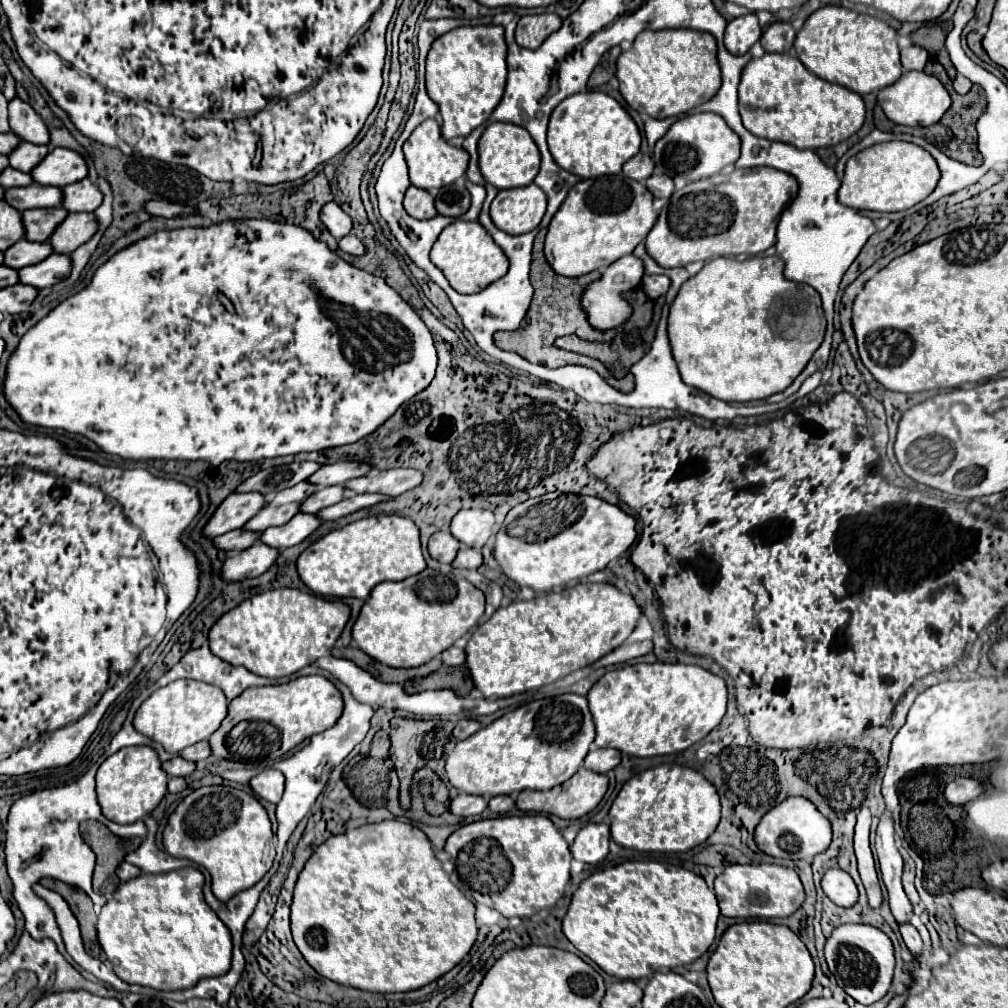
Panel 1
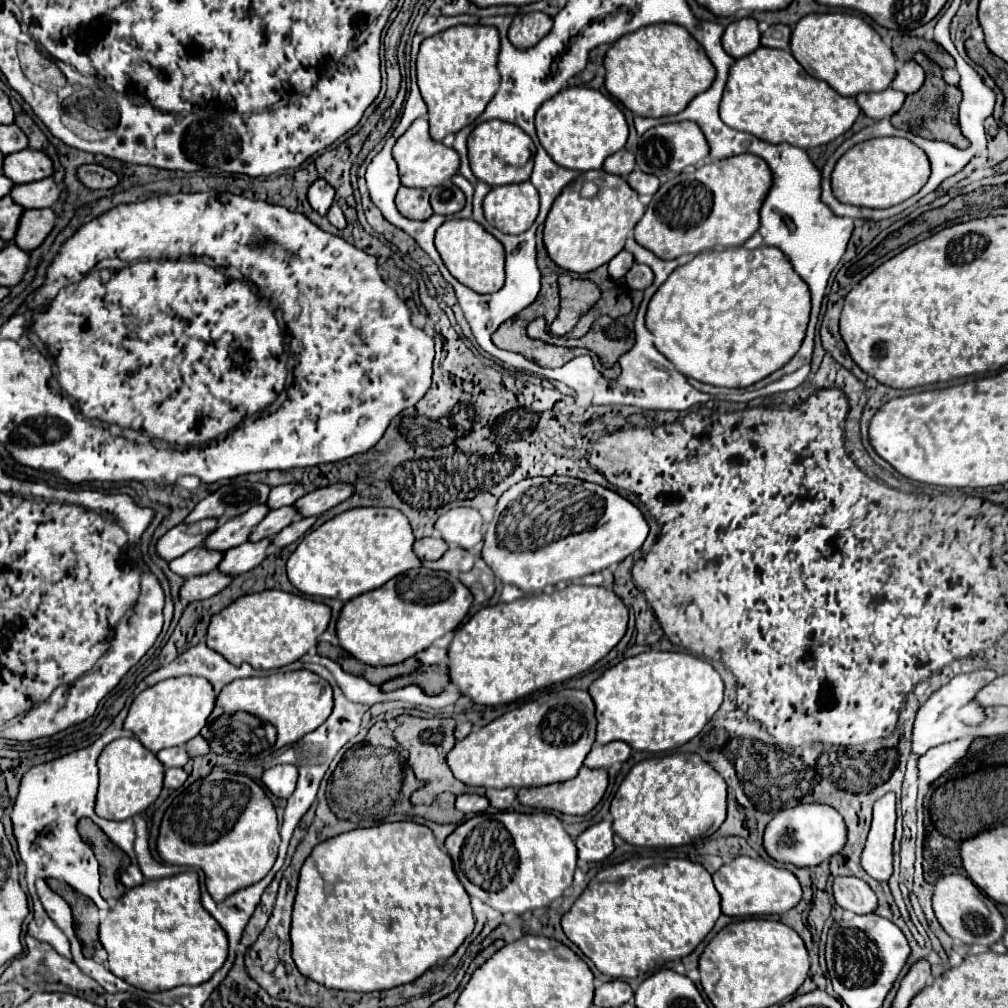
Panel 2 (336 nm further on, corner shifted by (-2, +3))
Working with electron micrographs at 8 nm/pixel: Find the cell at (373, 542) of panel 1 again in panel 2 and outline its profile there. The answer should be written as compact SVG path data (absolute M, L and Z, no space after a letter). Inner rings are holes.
M355 507L307 533L287 561L289 581L311 597L349 599L373 591L391 577L421 567L413 553L413 531L407 517L389 507Z

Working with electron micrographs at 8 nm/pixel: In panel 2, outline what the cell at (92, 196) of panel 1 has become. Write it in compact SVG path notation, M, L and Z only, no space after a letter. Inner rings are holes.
M47 177L35 183L15 185L9 195L23 209L43 209L43 207L51 207L59 199L59 193L61 191L55 185L55 181Z

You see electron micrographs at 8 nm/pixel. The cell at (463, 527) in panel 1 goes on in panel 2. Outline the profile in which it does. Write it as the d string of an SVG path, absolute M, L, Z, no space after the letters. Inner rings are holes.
M457 507L441 515L435 523L435 531L447 543L457 543L463 549L471 549L481 541L481 515L471 507Z

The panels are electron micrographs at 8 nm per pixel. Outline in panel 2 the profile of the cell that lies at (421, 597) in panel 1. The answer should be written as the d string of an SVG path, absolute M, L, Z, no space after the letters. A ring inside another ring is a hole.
M419 567L419 569L411 569L403 575L389 579L383 587L379 587L375 591L357 595L355 599L347 601L341 609L335 631L337 631L339 645L349 655L353 655L357 661L361 661L365 665L395 665L395 663L401 663L401 661L417 655L419 651L427 649L433 641L441 639L445 633L455 631L461 625L461 621L465 619L471 603L473 603L473 595L459 581L457 575Z

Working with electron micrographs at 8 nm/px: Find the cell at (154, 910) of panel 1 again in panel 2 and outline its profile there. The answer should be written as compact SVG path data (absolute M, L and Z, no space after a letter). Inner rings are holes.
M185 871L159 881L145 881L143 885L129 889L99 925L99 939L109 953L109 969L119 979L149 993L173 989L177 985L199 985L211 979L227 959L227 935L223 935L219 923L199 907L199 875L195 871Z

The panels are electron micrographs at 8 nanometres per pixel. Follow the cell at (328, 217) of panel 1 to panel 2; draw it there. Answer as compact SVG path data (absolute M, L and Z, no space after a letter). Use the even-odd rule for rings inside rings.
M317 179L315 183L311 183L309 191L307 191L307 199L311 203L311 207L319 213L319 215L325 215L327 209L333 205L333 187L325 181L325 179Z

